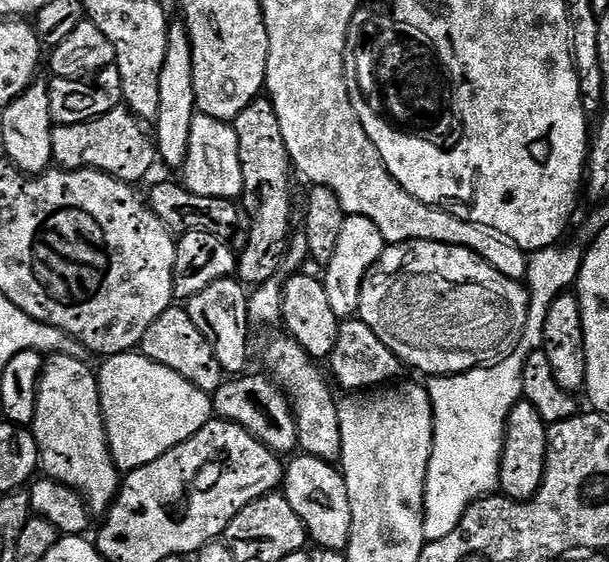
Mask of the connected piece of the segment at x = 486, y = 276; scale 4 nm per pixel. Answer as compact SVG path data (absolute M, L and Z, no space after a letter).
M409 240L406 244L388 245L385 252L377 260L373 270L365 276L363 290L359 298L359 319L367 326L371 326L371 330L381 339L383 346L390 348L401 359L402 365L409 367L410 364L411 367L426 372L426 377L432 378L435 376L456 376L457 373L469 372L472 368L483 368L486 364L495 364L498 360L509 355L521 340L527 322L529 306L529 292L522 281L512 280L499 274L499 270L495 270L469 248L440 244L430 240Z

